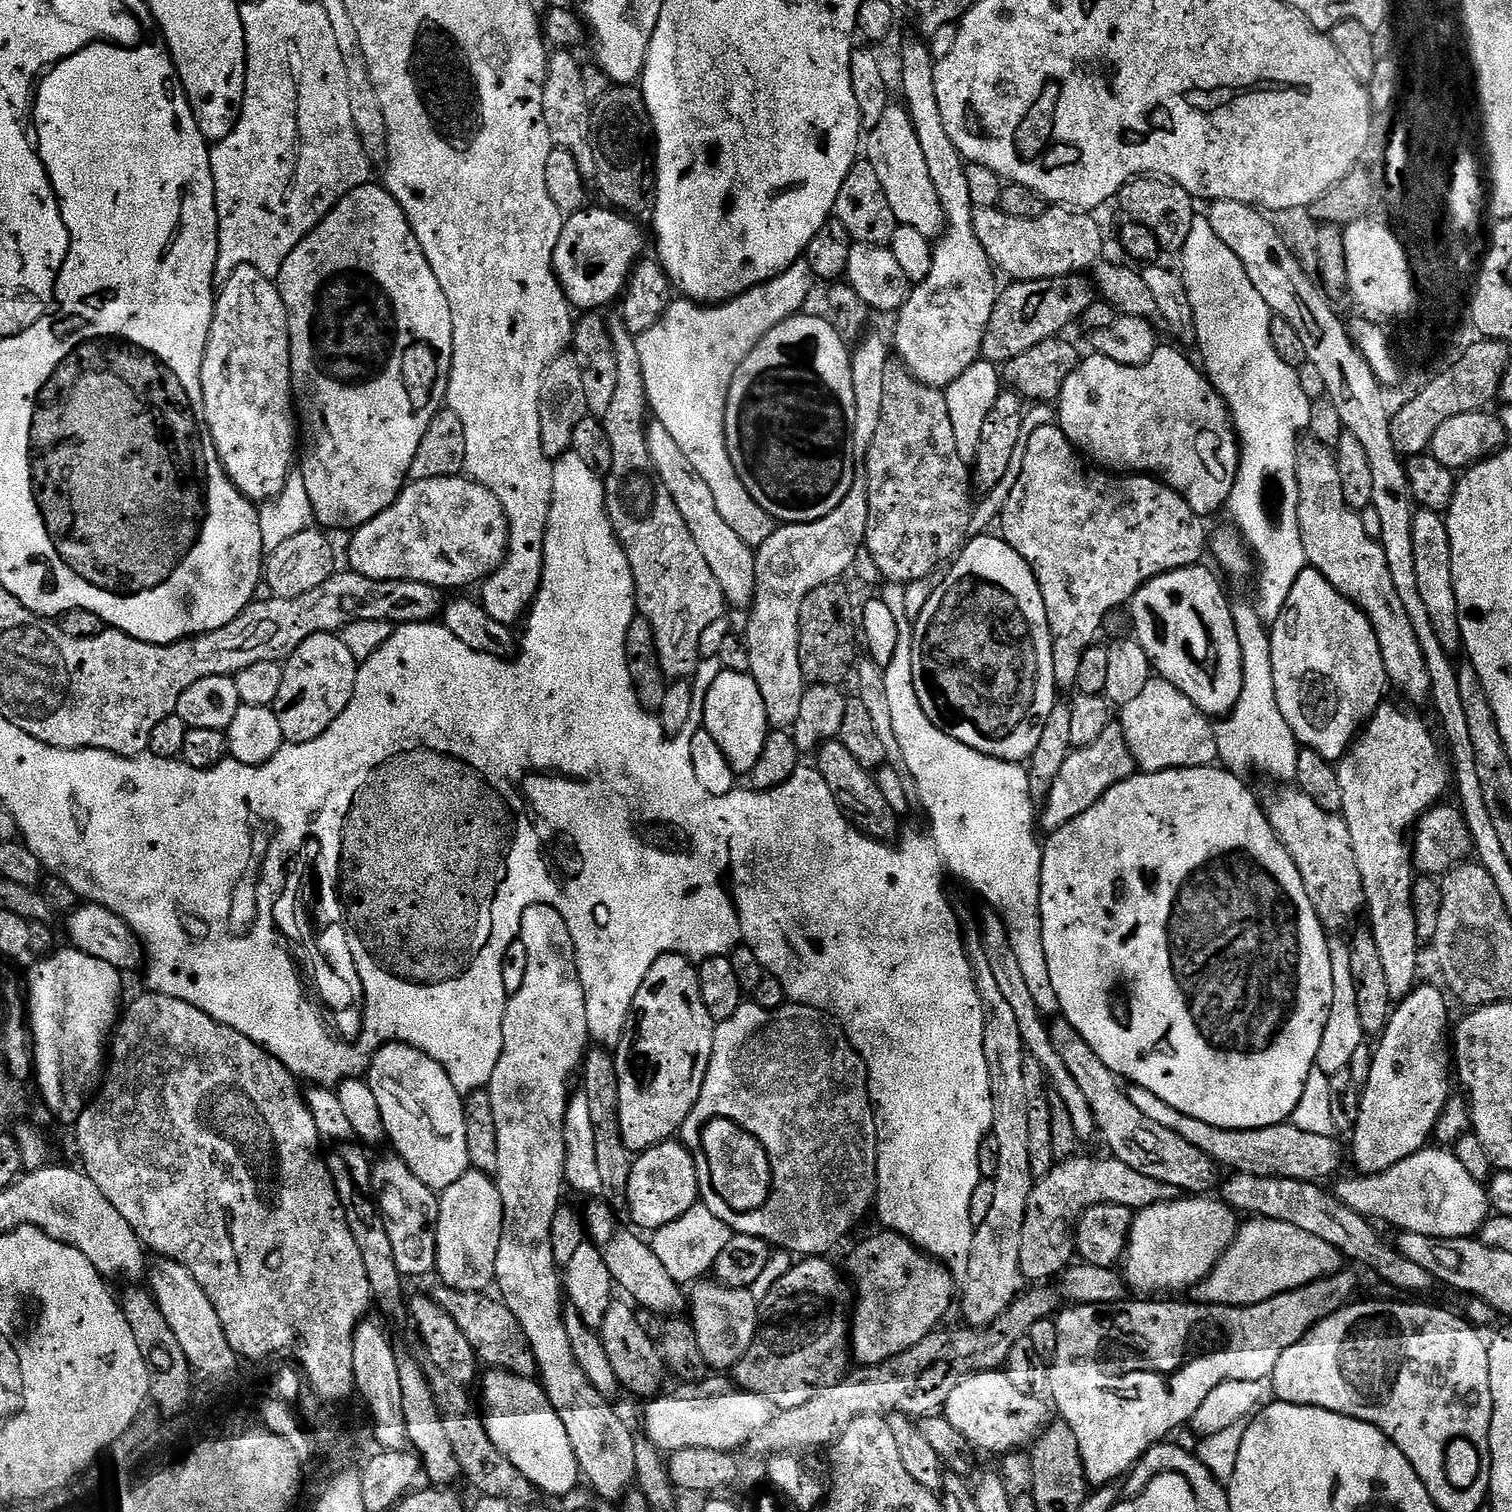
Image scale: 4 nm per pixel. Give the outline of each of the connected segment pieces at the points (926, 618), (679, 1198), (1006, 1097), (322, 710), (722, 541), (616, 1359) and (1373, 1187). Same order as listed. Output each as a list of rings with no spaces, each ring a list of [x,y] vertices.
[[[979,534],[971,537],[951,561],[952,569],[944,576],[944,581],[937,583],[930,594],[929,601],[912,625],[910,655],[912,657],[912,673],[914,674],[914,690],[918,694],[918,702],[922,710],[950,738],[978,750],[982,754],[992,756],[996,760],[1028,762],[1034,754],[1035,746],[1042,735],[1047,716],[1058,703],[1058,689],[1054,678],[1054,646],[1050,622],[1046,618],[1046,602],[1042,602],[1042,590],[1025,560],[1009,546],[999,535]]]
[[[670,1139],[662,1144],[655,1144],[633,1159],[626,1197],[626,1212],[632,1215],[631,1223],[637,1229],[662,1228],[680,1219],[685,1212],[698,1204],[700,1187],[694,1158],[683,1143],[676,1143],[675,1139]]]
[[[972,930],[964,936],[964,949],[974,974],[978,998],[982,998],[984,1011],[984,1053],[990,1070],[994,1122],[991,1139],[996,1139],[996,1173],[994,1179],[994,1206],[985,1220],[975,1225],[970,1246],[970,1258],[962,1269],[964,1297],[959,1297],[958,1308],[964,1311],[973,1329],[988,1328],[997,1316],[1001,1316],[1016,1300],[1021,1291],[1020,1251],[1022,1250],[1022,1222],[1026,1218],[1026,1202],[1030,1202],[1030,1190],[1034,1183],[1030,1154],[1031,1119],[1028,1111],[1028,1080],[1024,1077],[1026,1053],[1022,1034],[1018,1034],[1018,1017],[1010,1002],[1006,1002],[998,982],[986,962],[986,950],[980,941],[979,931]]]
[[[319,632],[294,649],[282,667],[282,686],[274,705],[278,726],[282,726],[287,743],[305,744],[323,734],[330,722],[350,706],[358,661],[346,650],[346,642],[342,642],[339,635]]]
[[[652,422],[647,425],[650,458],[654,462],[654,470],[662,478],[666,490],[670,490],[670,498],[674,498],[674,506],[678,506],[678,514],[682,514],[682,522],[686,522],[686,530],[694,534],[694,543],[698,546],[702,558],[706,558],[706,566],[714,570],[714,578],[718,578],[718,586],[722,586],[722,594],[729,605],[736,608],[751,609],[756,599],[756,554],[749,544],[738,538],[738,533],[726,523],[726,518],[718,511],[714,503],[714,493],[710,486],[702,482],[702,478],[690,466],[690,458],[682,454],[682,446],[674,442],[670,430],[666,426]]]
[[[620,1298],[613,1299],[606,1310],[606,1318],[598,1329],[598,1335],[604,1341],[606,1358],[610,1358],[610,1366],[614,1366],[617,1385],[621,1389],[629,1388],[636,1396],[648,1398],[653,1395],[652,1387],[662,1383],[664,1376],[666,1377],[666,1365],[664,1357],[660,1355],[657,1341],[653,1337],[652,1340],[648,1337],[648,1332],[640,1325],[635,1311],[637,1312],[637,1309],[631,1303]]]
[[[1425,1146],[1414,1153],[1410,1158],[1390,1166],[1385,1172],[1378,1172],[1375,1176],[1363,1174],[1353,1175],[1353,1180],[1344,1180],[1334,1189],[1337,1200],[1342,1201],[1350,1210],[1354,1210],[1360,1216],[1367,1216],[1369,1221],[1385,1220],[1393,1224],[1400,1232],[1413,1232],[1414,1234],[1426,1234],[1443,1240],[1458,1240],[1472,1238],[1479,1233],[1485,1220],[1490,1215],[1490,1196],[1485,1185],[1475,1180],[1458,1162],[1455,1151],[1443,1152],[1440,1148]]]

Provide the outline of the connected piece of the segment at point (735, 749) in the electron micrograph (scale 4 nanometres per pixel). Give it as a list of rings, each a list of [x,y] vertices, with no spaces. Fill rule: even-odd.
[[[721,669],[711,682],[706,696],[702,698],[702,708],[704,704],[704,724],[703,729],[718,743],[718,748],[726,754],[726,760],[732,770],[738,776],[749,775],[756,764],[760,761],[761,752],[765,748],[765,739],[770,731],[768,715],[766,714],[765,703],[758,684],[754,682],[751,673],[730,671]]]

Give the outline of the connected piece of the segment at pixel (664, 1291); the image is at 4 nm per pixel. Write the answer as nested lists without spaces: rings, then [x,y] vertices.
[[[600,1202],[589,1203],[592,1205],[588,1208],[588,1216],[586,1212],[586,1236],[602,1254],[602,1262],[606,1262],[606,1270],[610,1270],[613,1285],[619,1291],[621,1288],[625,1292],[623,1295],[641,1309],[644,1307],[652,1312],[668,1312],[664,1314],[683,1313],[680,1311],[683,1308],[685,1311],[686,1308],[685,1289],[666,1272],[666,1267],[658,1260],[651,1243],[644,1241],[643,1244],[631,1227],[623,1228],[616,1221],[617,1213],[607,1203],[604,1203],[605,1205],[596,1203]]]

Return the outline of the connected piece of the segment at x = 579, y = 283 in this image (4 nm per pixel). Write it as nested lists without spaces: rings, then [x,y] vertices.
[[[585,207],[579,212],[573,212],[565,219],[562,232],[558,238],[558,246],[554,246],[552,269],[556,272],[558,282],[566,294],[568,303],[576,310],[603,310],[607,304],[614,305],[621,299],[622,293],[628,285],[629,277],[633,275],[632,267],[636,259],[644,252],[644,236],[635,224],[635,219],[613,210],[604,208]]]

